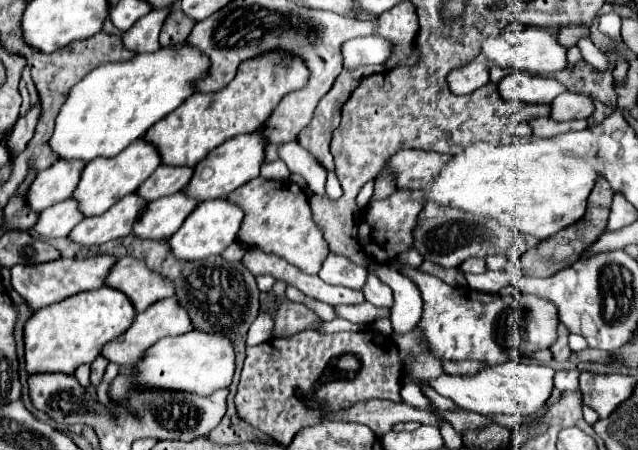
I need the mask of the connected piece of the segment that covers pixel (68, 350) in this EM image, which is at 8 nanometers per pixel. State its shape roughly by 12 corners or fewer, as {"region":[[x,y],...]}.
{"region":[[119,289],[83,291],[25,323],[27,373],[73,373],[135,319]]}

